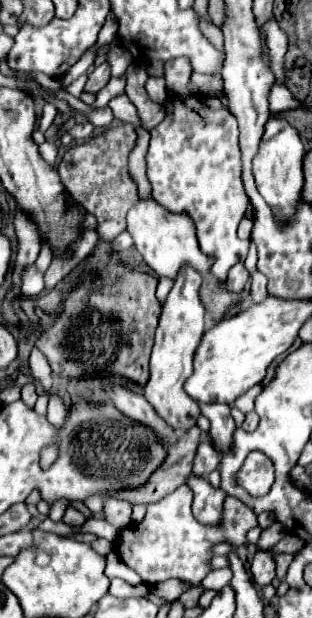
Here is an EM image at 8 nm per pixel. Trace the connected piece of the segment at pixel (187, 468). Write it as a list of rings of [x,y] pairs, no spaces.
[[[194,425],[190,431],[186,431],[176,441],[176,445],[168,453],[168,463],[164,463],[164,467],[160,467],[160,471],[156,471],[156,475],[152,475],[148,485],[140,487],[136,491],[120,491],[120,493],[116,493],[116,497],[126,499],[130,503],[148,505],[148,503],[160,501],[172,489],[186,483],[186,479],[190,477],[190,471],[192,471],[192,461],[196,455],[196,447],[200,443],[200,435],[202,435],[202,429],[198,425]]]

